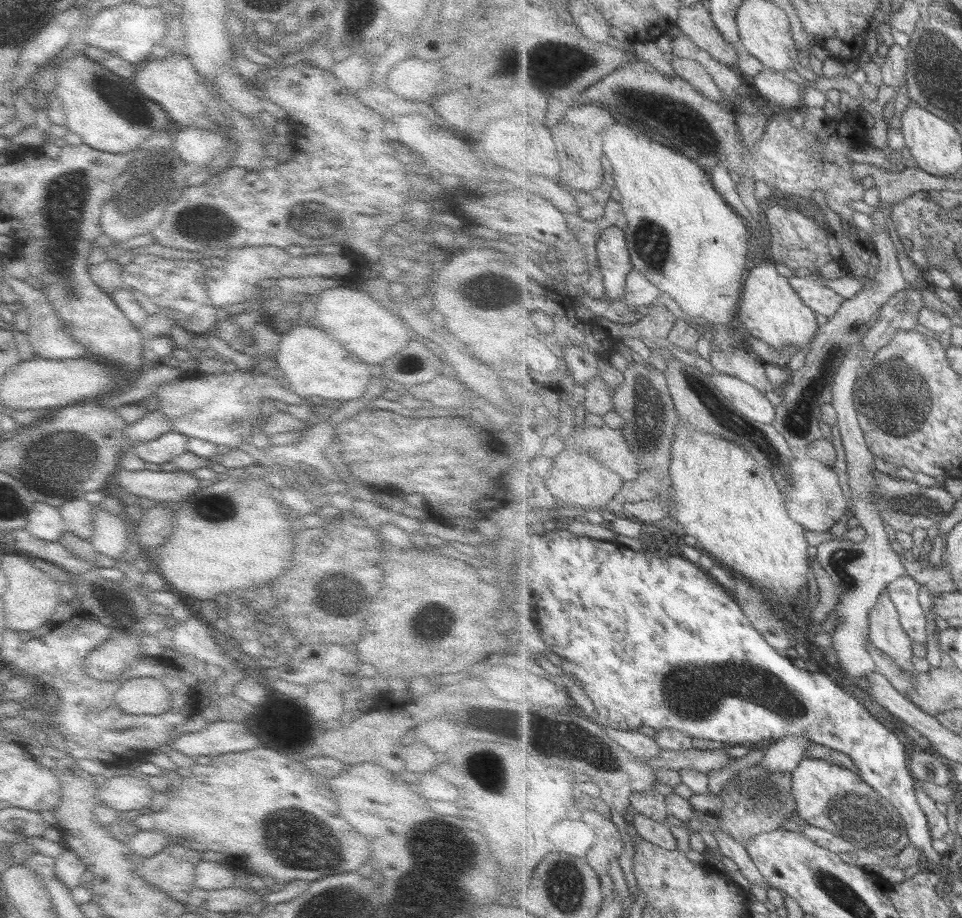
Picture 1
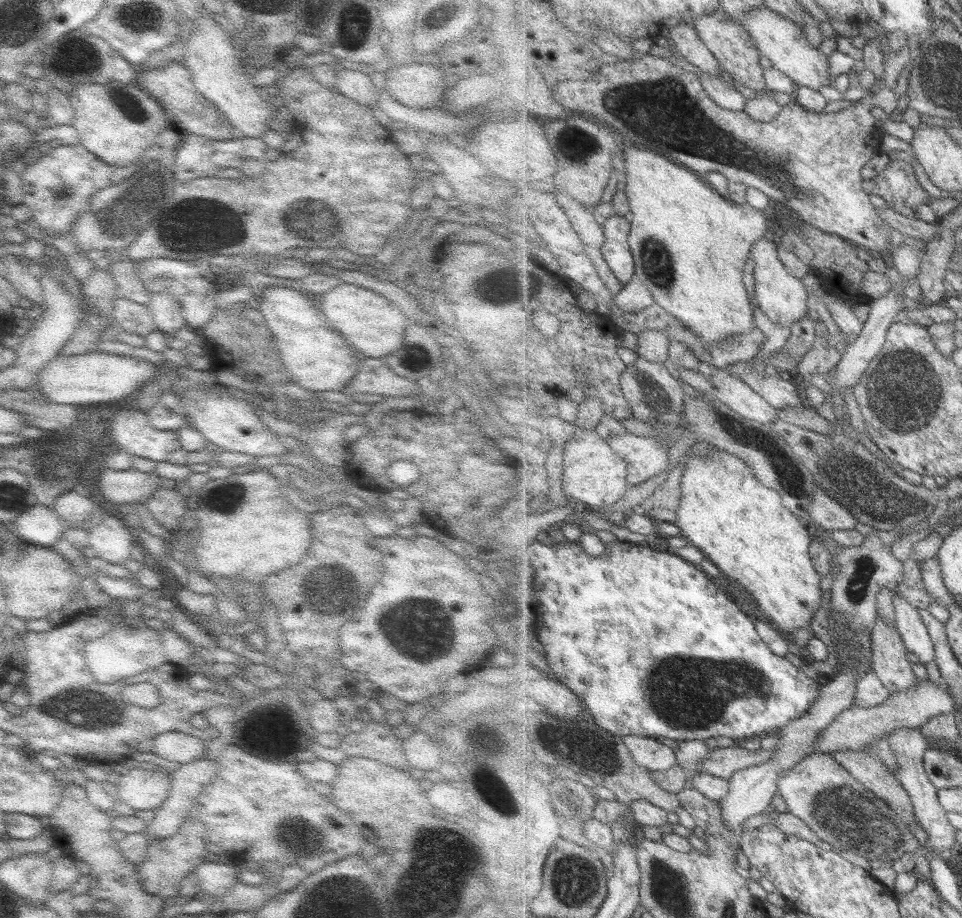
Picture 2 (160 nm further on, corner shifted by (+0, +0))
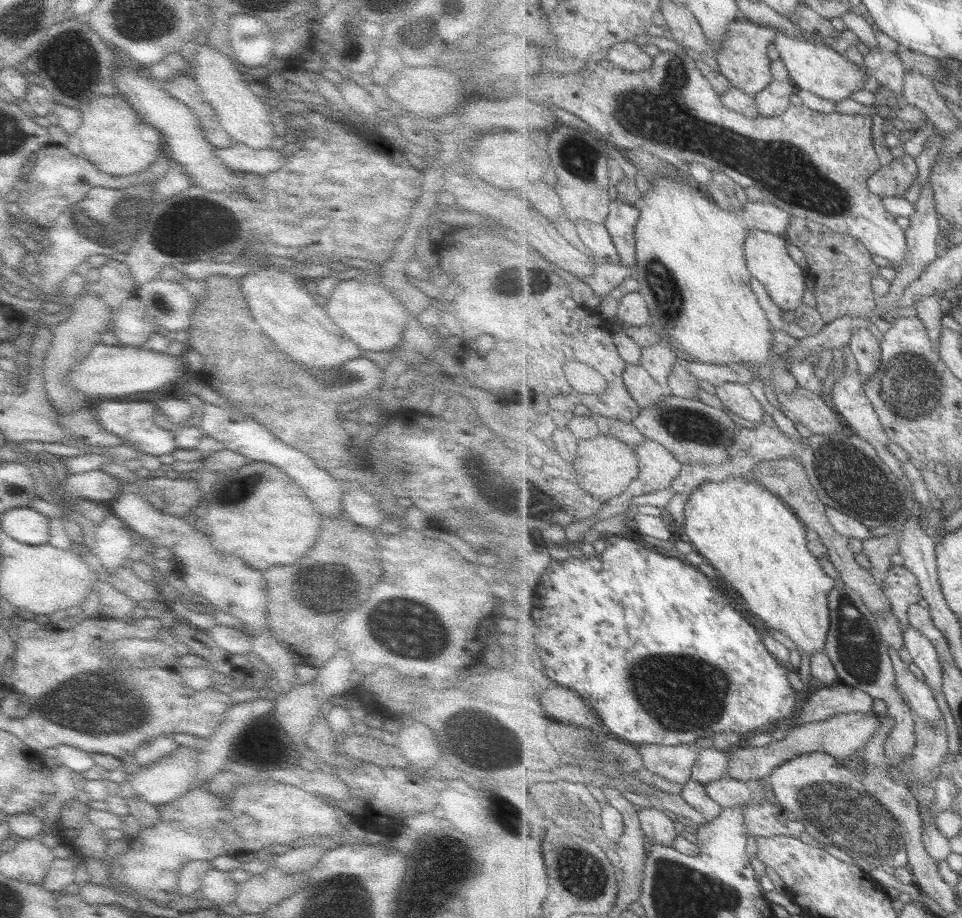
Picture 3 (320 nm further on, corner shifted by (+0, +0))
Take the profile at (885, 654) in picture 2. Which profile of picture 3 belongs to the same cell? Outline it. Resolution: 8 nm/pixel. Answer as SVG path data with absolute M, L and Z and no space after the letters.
M889 647L889 656L893 661L896 672L896 685L903 696L903 700L909 704L915 717L919 717L931 725L931 727L943 727L941 710L937 706L933 689L925 681L918 680L907 668L907 663L899 658L897 651Z

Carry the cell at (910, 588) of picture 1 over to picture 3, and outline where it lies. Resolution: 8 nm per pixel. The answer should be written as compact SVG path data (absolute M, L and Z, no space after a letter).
M909 624L909 629L903 633L903 636L904 647L907 648L912 662L922 671L924 681L937 694L941 694L944 685L942 662L935 646L911 624Z

